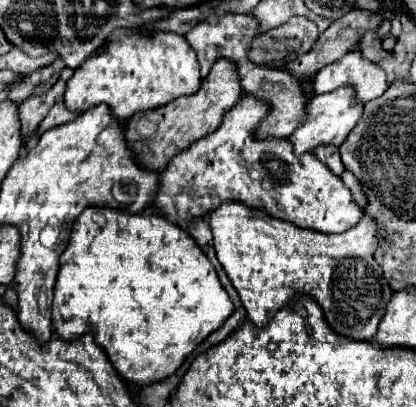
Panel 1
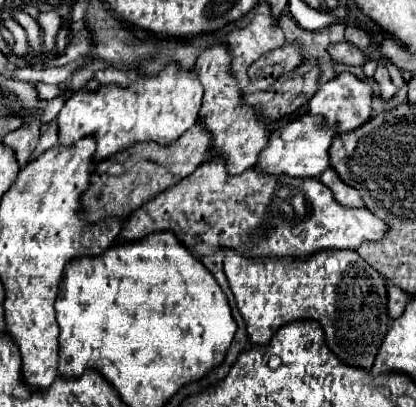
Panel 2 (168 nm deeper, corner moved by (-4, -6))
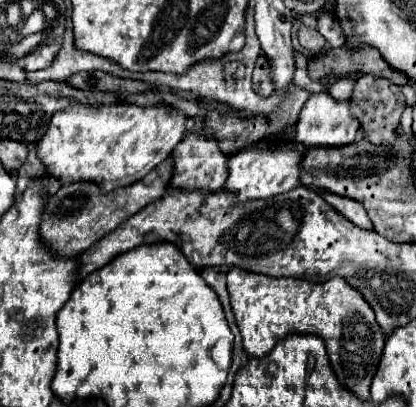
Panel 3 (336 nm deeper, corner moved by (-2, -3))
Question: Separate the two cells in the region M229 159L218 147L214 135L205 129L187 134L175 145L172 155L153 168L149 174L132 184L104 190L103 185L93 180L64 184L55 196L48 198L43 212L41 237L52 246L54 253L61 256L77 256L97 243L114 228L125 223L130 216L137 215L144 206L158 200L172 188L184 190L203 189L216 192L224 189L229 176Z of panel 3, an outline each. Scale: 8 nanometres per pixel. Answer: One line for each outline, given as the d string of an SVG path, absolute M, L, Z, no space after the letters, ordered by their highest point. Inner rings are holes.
M205 129L183 137L173 149L172 157L175 163L175 171L170 180L170 187L183 188L184 190L203 189L216 192L224 189L226 177L229 176L229 159L231 155L225 155L218 147L218 141L214 135L208 134Z
M172 155L153 168L149 174L132 184L104 190L103 185L93 180L64 184L55 196L48 198L43 212L41 237L61 256L77 256L97 243L114 228L125 223L130 216L137 215L144 206L158 200L171 189L170 180L175 171Z

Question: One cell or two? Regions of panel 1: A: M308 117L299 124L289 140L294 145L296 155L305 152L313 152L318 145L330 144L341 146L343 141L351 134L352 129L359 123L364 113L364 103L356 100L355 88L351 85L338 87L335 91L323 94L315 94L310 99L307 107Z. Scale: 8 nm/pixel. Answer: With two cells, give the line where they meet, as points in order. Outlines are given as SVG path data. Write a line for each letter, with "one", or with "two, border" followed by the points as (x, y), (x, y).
A: one

